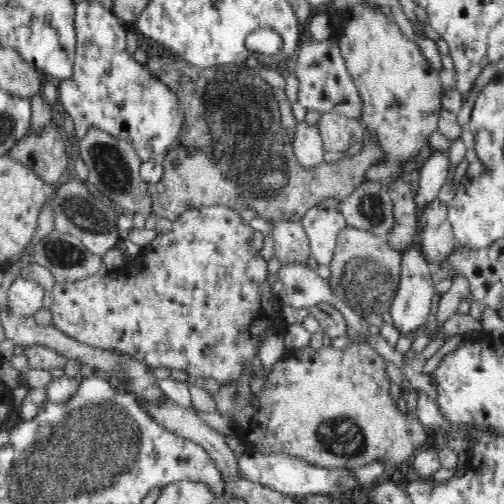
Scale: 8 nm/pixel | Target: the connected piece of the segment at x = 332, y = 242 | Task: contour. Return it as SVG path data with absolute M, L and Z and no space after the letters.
M332 197L313 205L301 218L314 265L330 266L339 232L347 226L340 202Z

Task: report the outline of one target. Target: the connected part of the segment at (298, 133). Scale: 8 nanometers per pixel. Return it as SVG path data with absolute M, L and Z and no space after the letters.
M305 120L295 126L293 152L304 168L314 168L323 161L325 150L318 126L309 126Z

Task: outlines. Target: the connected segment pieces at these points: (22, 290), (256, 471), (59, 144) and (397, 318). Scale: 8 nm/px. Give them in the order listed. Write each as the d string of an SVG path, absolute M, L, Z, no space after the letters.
M17 277L9 285L6 306L17 315L32 317L42 308L45 290L45 286L32 278Z
M244 452L239 458L240 470L247 476L248 481L254 481L284 495L318 495L342 493L346 497L346 490L358 486L350 470L326 470L318 465L308 464L295 456L282 453Z
M50 121L40 135L34 133L31 126L29 136L18 140L10 148L8 155L14 160L22 160L24 164L30 165L44 182L54 184L67 170L69 156L66 154L65 141L60 127Z
M420 247L412 248L406 254L402 254L401 260L399 286L396 296L392 300L390 313L393 319L393 330L396 330L399 336L404 336L414 332L420 326L424 327L430 308L432 308L434 287L432 287L432 276L430 268L428 268L429 262L424 258L424 253L420 251Z

